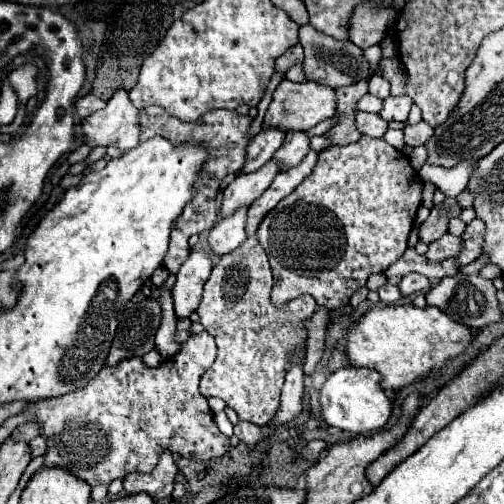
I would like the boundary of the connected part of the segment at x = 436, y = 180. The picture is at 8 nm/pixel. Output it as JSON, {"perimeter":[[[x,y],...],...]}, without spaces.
{"perimeter":[[[459,161],[455,167],[437,167],[431,163],[425,163],[419,169],[421,179],[427,179],[435,187],[439,187],[447,197],[457,197],[461,191],[465,191],[467,183],[471,181],[471,173],[475,173],[477,161]]]}

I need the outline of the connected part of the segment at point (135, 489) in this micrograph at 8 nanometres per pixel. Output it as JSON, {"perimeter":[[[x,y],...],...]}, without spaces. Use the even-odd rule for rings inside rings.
{"perimeter":[[[163,449],[159,455],[159,461],[151,473],[131,473],[123,479],[123,489],[127,493],[147,493],[151,497],[163,499],[171,497],[173,483],[177,475],[175,457],[171,451]]]}

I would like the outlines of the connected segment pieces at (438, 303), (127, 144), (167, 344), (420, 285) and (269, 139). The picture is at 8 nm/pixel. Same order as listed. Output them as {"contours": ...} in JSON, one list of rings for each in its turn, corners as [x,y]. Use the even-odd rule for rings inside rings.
{"contours":[[[[459,273],[455,277],[443,277],[427,295],[427,305],[441,309],[443,313],[447,313],[453,321],[469,327],[469,329],[481,329],[489,323],[495,323],[501,319],[501,311],[499,311],[499,303],[495,299],[497,289],[493,287],[493,283],[481,275],[465,275]]],[[[117,89],[105,109],[83,121],[83,133],[85,143],[91,147],[115,145],[121,151],[137,147],[141,141],[139,109],[131,103],[129,93],[125,89]]],[[[165,291],[161,297],[161,307],[163,307],[163,321],[161,321],[161,327],[157,331],[157,351],[161,353],[163,359],[171,359],[177,351],[179,351],[179,343],[175,341],[175,325],[177,325],[177,317],[175,317],[175,311],[173,311],[173,301],[171,301],[171,293]]],[[[409,273],[407,277],[403,277],[403,279],[399,281],[399,289],[401,289],[403,297],[413,295],[413,293],[419,293],[419,291],[425,293],[429,287],[431,287],[431,281],[429,281],[427,277],[419,275],[419,273]]],[[[279,127],[261,129],[251,139],[251,145],[247,147],[247,163],[243,167],[243,173],[257,171],[261,165],[265,165],[273,157],[273,153],[283,145],[285,135],[287,133],[283,129],[279,129]]]]}

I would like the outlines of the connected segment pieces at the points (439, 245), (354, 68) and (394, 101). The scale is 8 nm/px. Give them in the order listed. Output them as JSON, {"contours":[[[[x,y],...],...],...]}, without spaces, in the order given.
{"contours":[[[[445,233],[441,239],[433,241],[427,251],[427,259],[447,259],[447,257],[457,257],[461,253],[461,237],[455,237],[451,233]]],[[[301,25],[299,27],[299,43],[305,49],[305,61],[303,61],[303,69],[307,73],[307,79],[321,79],[327,81],[327,85],[331,85],[333,89],[343,87],[343,85],[351,85],[363,77],[369,77],[369,63],[363,57],[363,51],[353,45],[353,43],[339,43],[319,31],[315,31],[311,25]]],[[[397,95],[383,99],[383,109],[379,111],[379,117],[385,121],[407,121],[409,109],[413,105],[413,99],[409,95]]]]}

